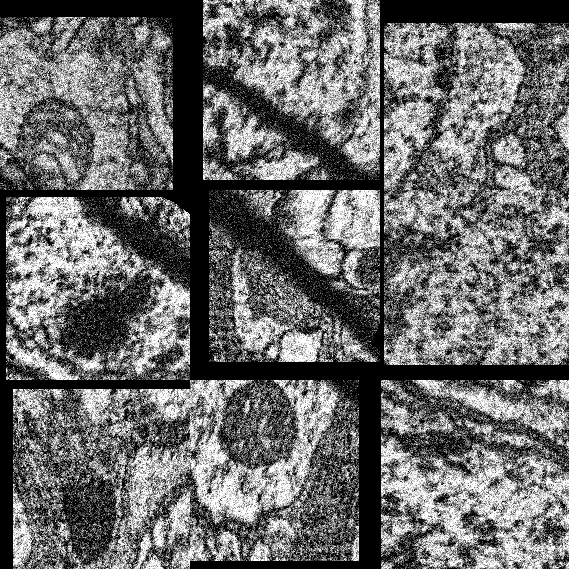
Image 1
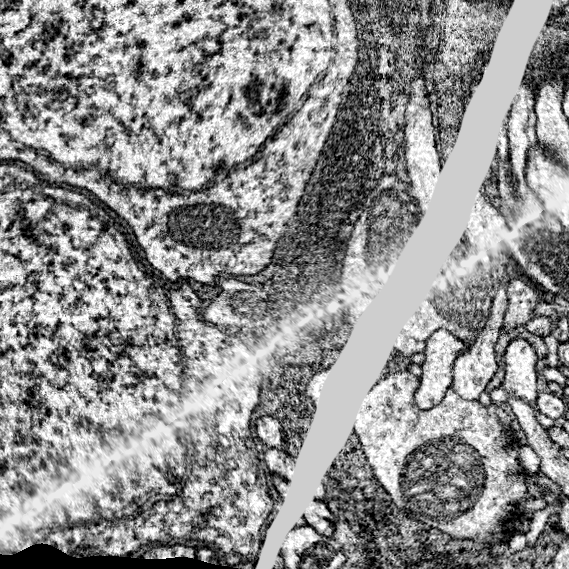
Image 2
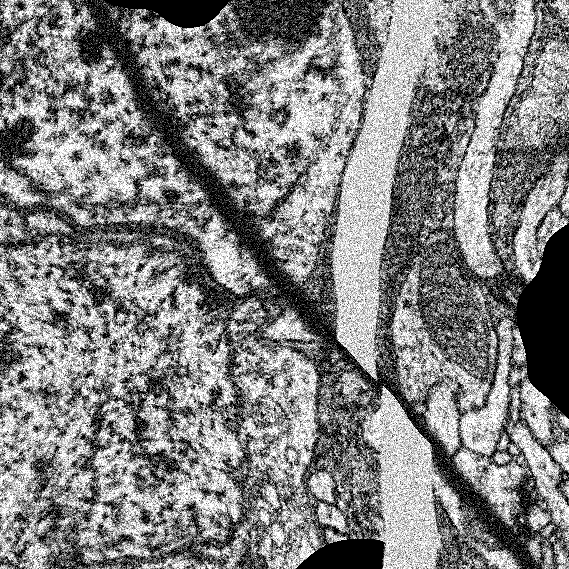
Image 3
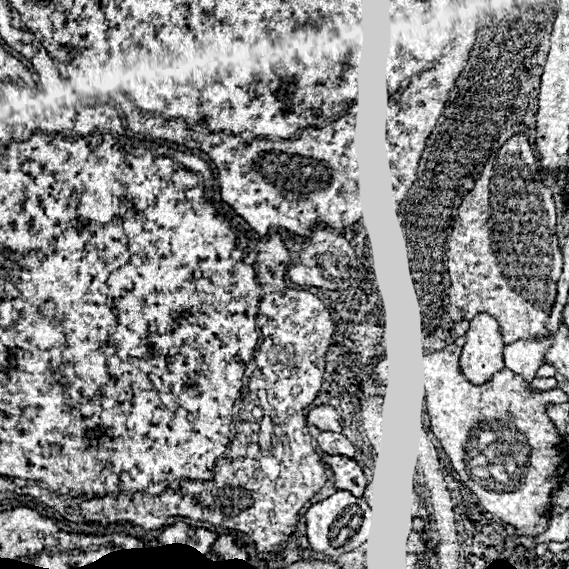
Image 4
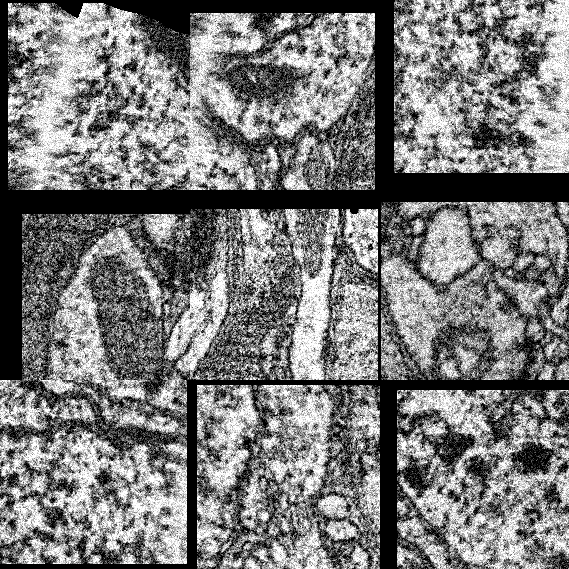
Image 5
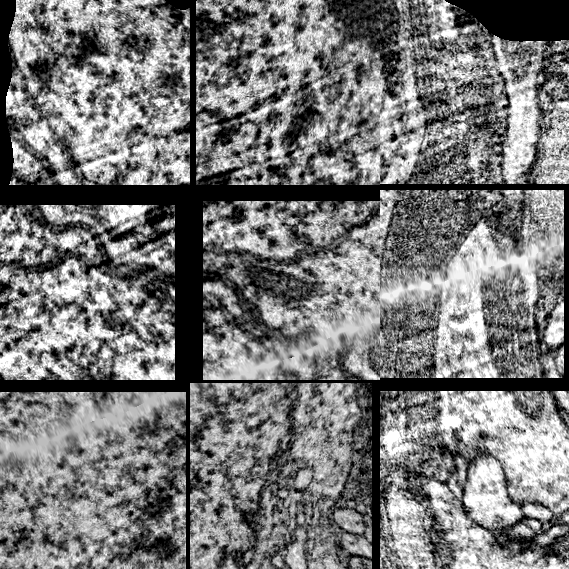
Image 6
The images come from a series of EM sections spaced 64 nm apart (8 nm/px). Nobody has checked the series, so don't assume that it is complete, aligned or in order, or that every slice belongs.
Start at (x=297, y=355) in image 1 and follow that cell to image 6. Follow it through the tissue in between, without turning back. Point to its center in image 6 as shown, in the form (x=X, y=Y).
(x=490, y=506)

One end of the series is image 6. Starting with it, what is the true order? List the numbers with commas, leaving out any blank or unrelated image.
6, 5, 4, 3, 2, 1

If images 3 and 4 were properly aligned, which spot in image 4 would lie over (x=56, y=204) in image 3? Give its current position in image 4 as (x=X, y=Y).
(x=120, y=102)

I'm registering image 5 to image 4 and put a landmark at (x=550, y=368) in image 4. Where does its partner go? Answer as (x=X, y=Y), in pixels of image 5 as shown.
(x=531, y=252)

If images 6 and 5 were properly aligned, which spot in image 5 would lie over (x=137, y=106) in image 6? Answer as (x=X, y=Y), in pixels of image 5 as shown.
(x=506, y=483)

